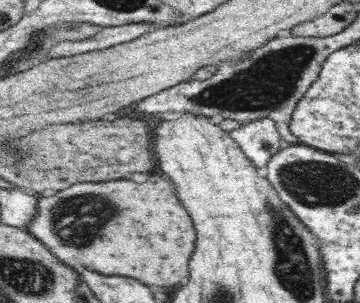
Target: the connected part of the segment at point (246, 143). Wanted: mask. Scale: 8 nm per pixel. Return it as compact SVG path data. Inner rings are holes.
M264 117L241 124L228 134L238 143L238 147L250 162L261 171L270 157L274 157L280 151L281 138L276 125L274 121Z

